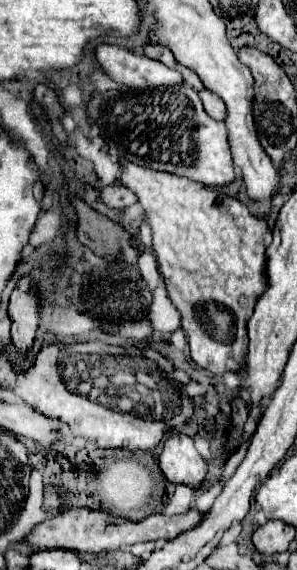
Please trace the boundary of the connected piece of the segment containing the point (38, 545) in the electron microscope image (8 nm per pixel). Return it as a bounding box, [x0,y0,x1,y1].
[25,508,201,552]

